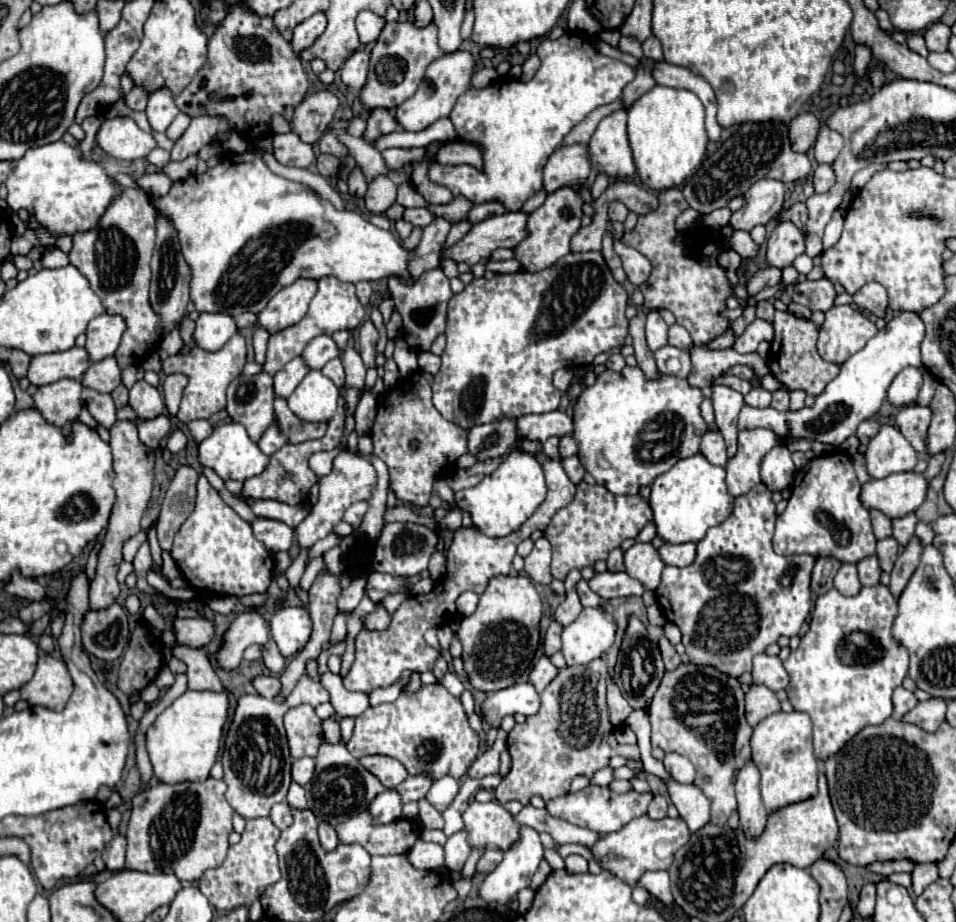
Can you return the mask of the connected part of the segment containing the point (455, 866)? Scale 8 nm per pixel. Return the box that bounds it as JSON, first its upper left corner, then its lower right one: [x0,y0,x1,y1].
[444,831,472,871]

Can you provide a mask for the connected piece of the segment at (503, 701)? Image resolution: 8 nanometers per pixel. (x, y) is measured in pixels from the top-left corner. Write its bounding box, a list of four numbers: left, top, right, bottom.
[482,683,540,727]

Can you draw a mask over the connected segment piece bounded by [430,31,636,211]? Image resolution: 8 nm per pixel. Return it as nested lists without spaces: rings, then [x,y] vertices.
[[[566,31],[560,39],[550,41],[544,39],[538,45],[538,57],[542,61],[538,73],[522,83],[514,79],[504,79],[496,81],[484,89],[468,89],[454,105],[450,119],[456,127],[456,133],[460,139],[470,139],[470,141],[480,141],[484,147],[484,173],[478,173],[470,165],[438,165],[434,163],[430,169],[430,179],[434,183],[446,185],[454,195],[464,195],[474,203],[484,203],[484,201],[502,201],[508,211],[518,211],[534,193],[540,191],[542,187],[542,169],[552,155],[552,151],[560,145],[564,135],[578,125],[592,109],[612,103],[622,95],[622,89],[636,77],[634,69],[628,65],[606,57],[596,51],[594,43],[588,37],[576,35]]]

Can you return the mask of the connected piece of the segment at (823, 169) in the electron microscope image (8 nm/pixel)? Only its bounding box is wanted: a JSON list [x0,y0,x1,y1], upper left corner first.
[814,165,836,193]

